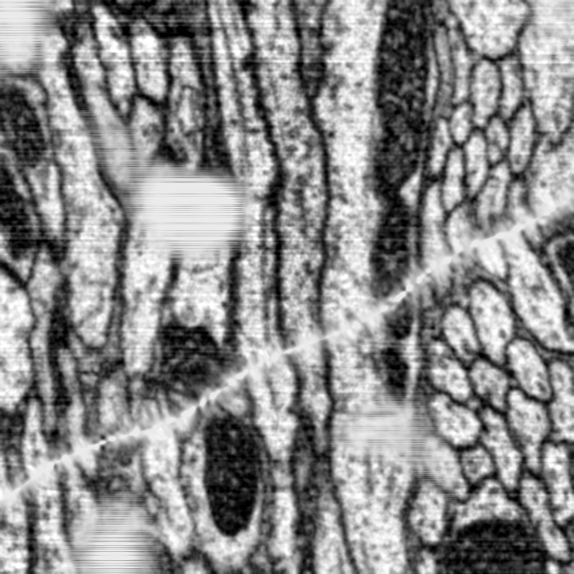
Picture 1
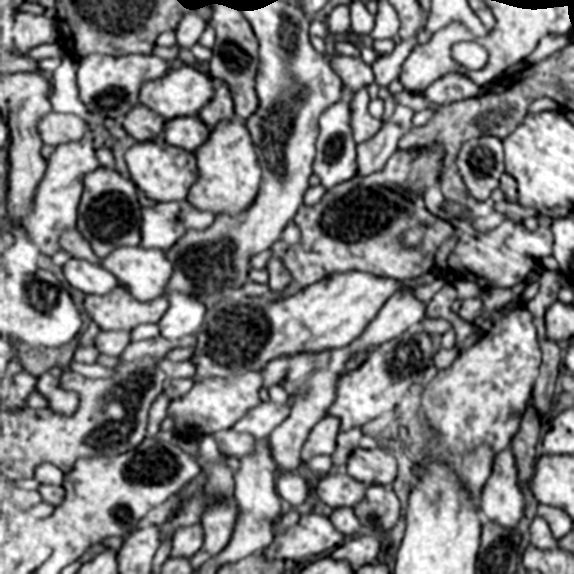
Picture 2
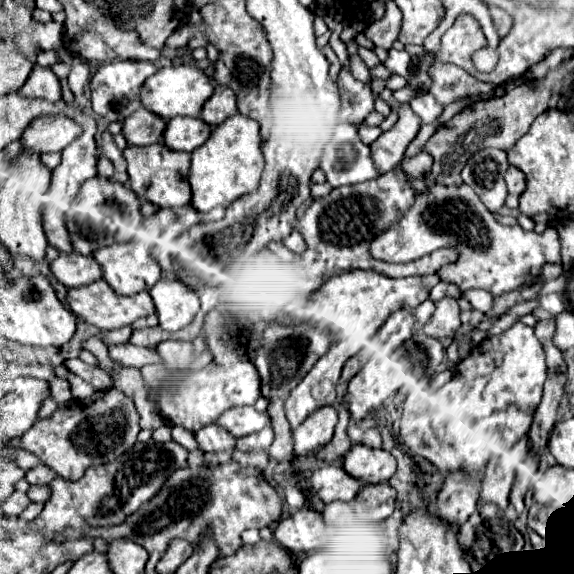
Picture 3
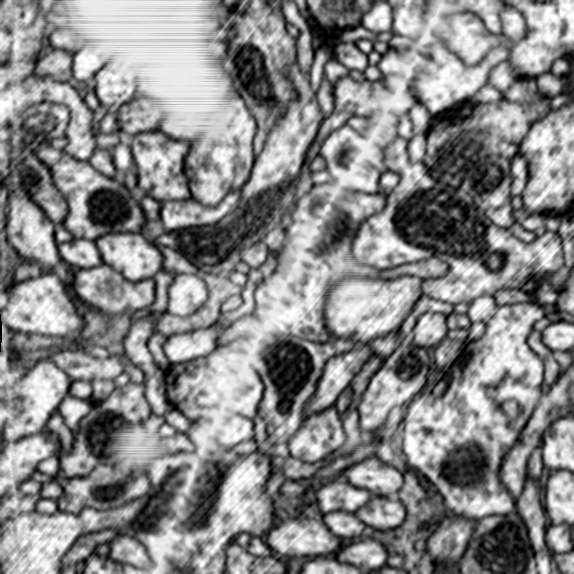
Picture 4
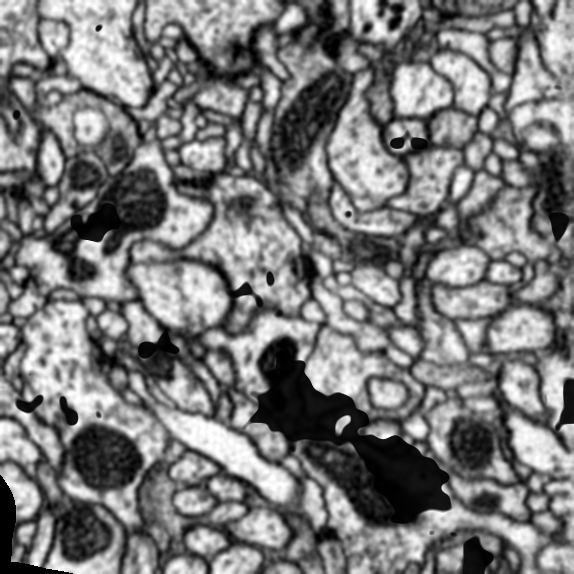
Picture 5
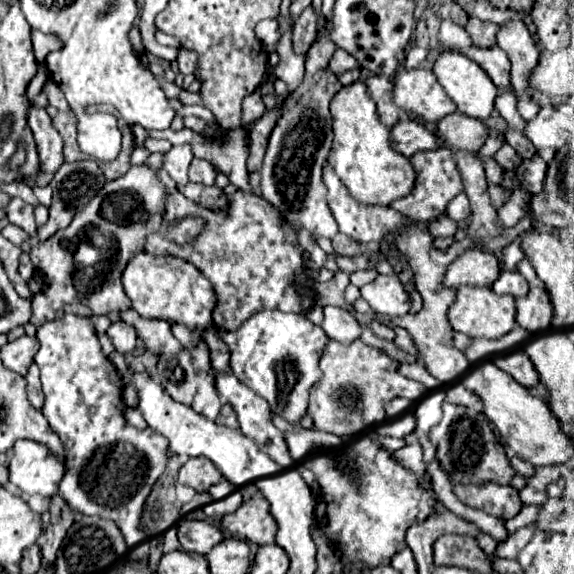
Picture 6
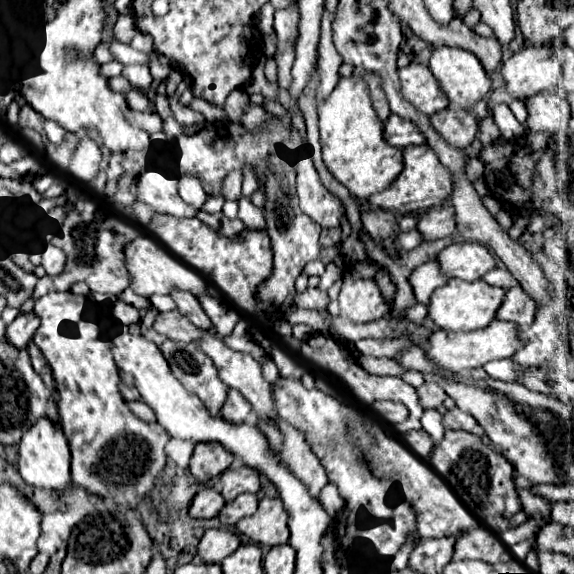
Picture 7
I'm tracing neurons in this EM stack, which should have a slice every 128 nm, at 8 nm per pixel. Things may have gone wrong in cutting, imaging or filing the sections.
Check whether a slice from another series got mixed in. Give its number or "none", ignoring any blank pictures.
1

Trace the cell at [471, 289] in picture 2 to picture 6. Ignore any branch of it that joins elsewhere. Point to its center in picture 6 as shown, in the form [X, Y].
[111, 468]

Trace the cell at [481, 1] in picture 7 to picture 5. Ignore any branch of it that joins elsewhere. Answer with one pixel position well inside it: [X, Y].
[531, 82]

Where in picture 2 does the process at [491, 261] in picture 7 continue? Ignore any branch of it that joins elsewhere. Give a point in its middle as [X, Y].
[143, 272]

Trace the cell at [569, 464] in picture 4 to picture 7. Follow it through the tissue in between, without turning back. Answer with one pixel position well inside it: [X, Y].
[44, 458]

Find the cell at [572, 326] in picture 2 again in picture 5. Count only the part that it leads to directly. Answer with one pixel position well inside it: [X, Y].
[3, 340]

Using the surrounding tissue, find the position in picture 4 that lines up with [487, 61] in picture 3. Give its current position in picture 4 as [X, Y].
[484, 57]

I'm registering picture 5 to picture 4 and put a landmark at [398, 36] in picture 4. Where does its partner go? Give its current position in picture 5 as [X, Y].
[167, 42]

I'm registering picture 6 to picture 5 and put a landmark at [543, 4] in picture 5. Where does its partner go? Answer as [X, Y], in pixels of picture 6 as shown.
[544, 17]

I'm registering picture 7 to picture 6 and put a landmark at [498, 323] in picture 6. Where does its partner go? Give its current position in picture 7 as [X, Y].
[482, 311]

